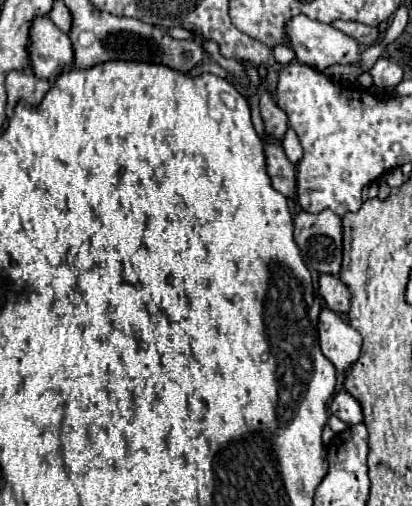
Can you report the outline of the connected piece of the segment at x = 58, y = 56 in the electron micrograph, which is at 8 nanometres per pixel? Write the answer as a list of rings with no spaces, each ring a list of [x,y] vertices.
[[[36,17],[30,35],[30,61],[36,77],[54,81],[64,69],[72,65],[72,41],[48,17]]]

